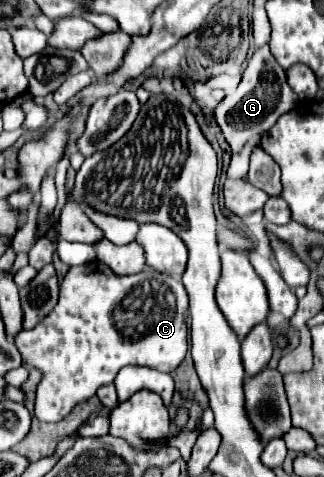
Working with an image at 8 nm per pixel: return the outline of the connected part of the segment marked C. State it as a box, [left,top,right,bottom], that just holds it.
[16,261,188,423]

